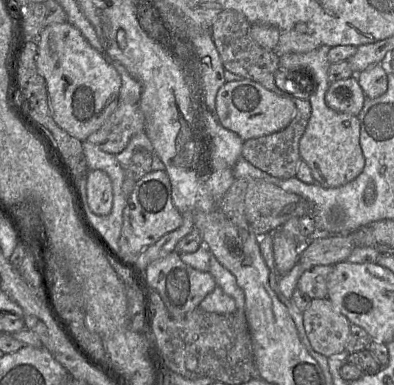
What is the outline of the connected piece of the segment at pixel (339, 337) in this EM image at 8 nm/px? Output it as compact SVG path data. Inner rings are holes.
M312 299L303 312L303 323L316 352L327 358L345 355L346 343L351 335L351 323L329 299Z

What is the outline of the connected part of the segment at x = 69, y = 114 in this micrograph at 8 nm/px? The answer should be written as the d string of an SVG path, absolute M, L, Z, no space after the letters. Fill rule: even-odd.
M69 22L47 26L36 43L36 66L46 82L51 115L68 134L85 141L118 106L121 77L106 55L95 50Z

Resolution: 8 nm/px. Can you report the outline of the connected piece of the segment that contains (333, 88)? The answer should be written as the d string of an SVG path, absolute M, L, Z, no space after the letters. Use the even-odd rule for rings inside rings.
M357 75L330 83L325 95L328 107L357 117L365 99L366 96L358 82Z

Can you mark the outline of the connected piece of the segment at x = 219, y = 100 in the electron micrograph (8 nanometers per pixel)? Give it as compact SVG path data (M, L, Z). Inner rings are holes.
M247 78L226 81L217 92L215 107L220 124L244 141L283 130L296 113L295 104L290 98L277 95L260 83Z

